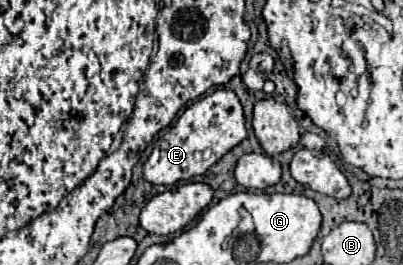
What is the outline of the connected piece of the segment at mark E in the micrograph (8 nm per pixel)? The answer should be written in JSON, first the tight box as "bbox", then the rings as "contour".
{"bbox":[143,89,245,185],"contour":[[[217,89],[189,105],[177,123],[163,133],[143,165],[143,177],[153,185],[173,185],[177,181],[187,181],[195,175],[203,175],[245,137],[245,117],[237,95],[227,89]]]}

